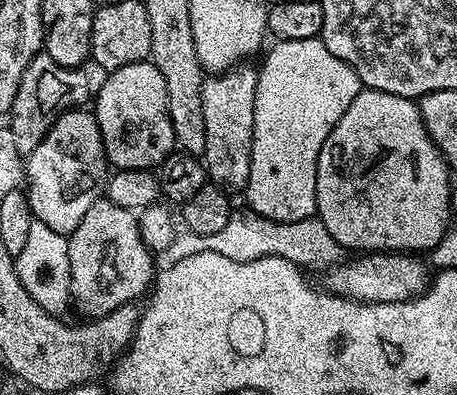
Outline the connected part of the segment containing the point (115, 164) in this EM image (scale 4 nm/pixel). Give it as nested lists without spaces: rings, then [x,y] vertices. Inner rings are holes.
[[[148,61],[146,63],[134,63],[133,65],[125,65],[121,69],[110,72],[106,76],[107,80],[103,84],[98,84],[97,90],[93,95],[93,114],[97,125],[101,129],[101,137],[105,145],[105,153],[107,154],[108,164],[112,168],[124,171],[125,169],[155,169],[159,164],[164,163],[167,156],[176,150],[177,144],[175,141],[175,134],[173,133],[173,125],[169,121],[169,109],[167,108],[167,94],[165,93],[165,77],[161,77],[161,69],[157,69],[154,63]]]

